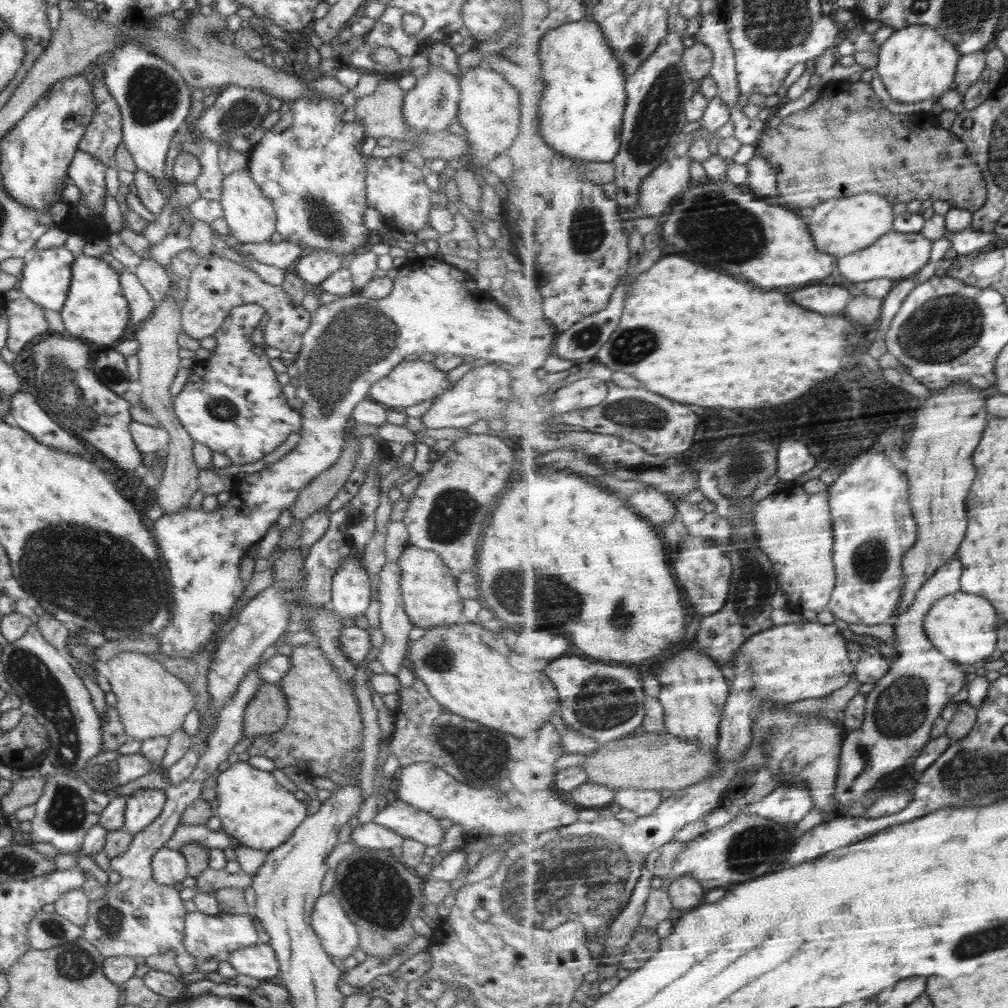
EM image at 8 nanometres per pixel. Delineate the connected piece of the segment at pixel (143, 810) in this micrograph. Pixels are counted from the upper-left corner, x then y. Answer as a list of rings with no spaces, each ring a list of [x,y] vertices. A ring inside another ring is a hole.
[[[157,788],[139,789],[127,796],[124,828],[134,833],[144,830],[160,816],[166,799],[165,791]]]

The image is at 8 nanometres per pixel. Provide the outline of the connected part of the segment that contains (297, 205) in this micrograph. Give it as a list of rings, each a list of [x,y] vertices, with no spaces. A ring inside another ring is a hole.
[[[318,95],[299,98],[298,100],[283,101],[279,109],[280,119],[271,129],[266,130],[259,143],[251,147],[249,159],[245,161],[252,180],[261,188],[264,197],[270,200],[270,203],[272,203],[274,207],[277,216],[276,232],[282,235],[284,241],[293,242],[294,244],[298,243],[298,246],[301,246],[305,252],[311,251],[312,248],[321,248],[334,254],[346,254],[348,257],[352,257],[354,250],[360,248],[360,246],[368,240],[368,232],[370,232],[370,230],[364,223],[364,212],[366,212],[366,208],[369,207],[366,198],[366,167],[360,151],[366,139],[365,128],[359,120],[344,122],[342,116],[344,116],[346,110],[346,106],[339,100],[326,99]]]

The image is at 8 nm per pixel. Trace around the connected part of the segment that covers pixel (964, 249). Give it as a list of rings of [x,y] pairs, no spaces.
[[[972,227],[958,232],[947,230],[945,237],[951,241],[951,252],[959,256],[975,256],[982,248],[986,248],[986,246],[996,244],[996,242],[1002,240],[1002,236],[995,231],[993,233],[982,232]]]

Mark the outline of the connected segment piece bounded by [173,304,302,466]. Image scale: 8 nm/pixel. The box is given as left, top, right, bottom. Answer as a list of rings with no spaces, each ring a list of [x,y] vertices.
[[[257,304],[235,306],[224,319],[222,326],[213,334],[217,345],[210,359],[196,361],[192,366],[189,381],[173,400],[173,412],[180,425],[188,432],[192,441],[205,444],[213,453],[226,456],[231,464],[244,466],[262,460],[276,450],[288,436],[300,431],[302,418],[298,411],[288,405],[283,396],[283,386],[276,379],[277,373],[270,365],[271,358],[262,345],[255,344],[250,337],[265,310]]]

